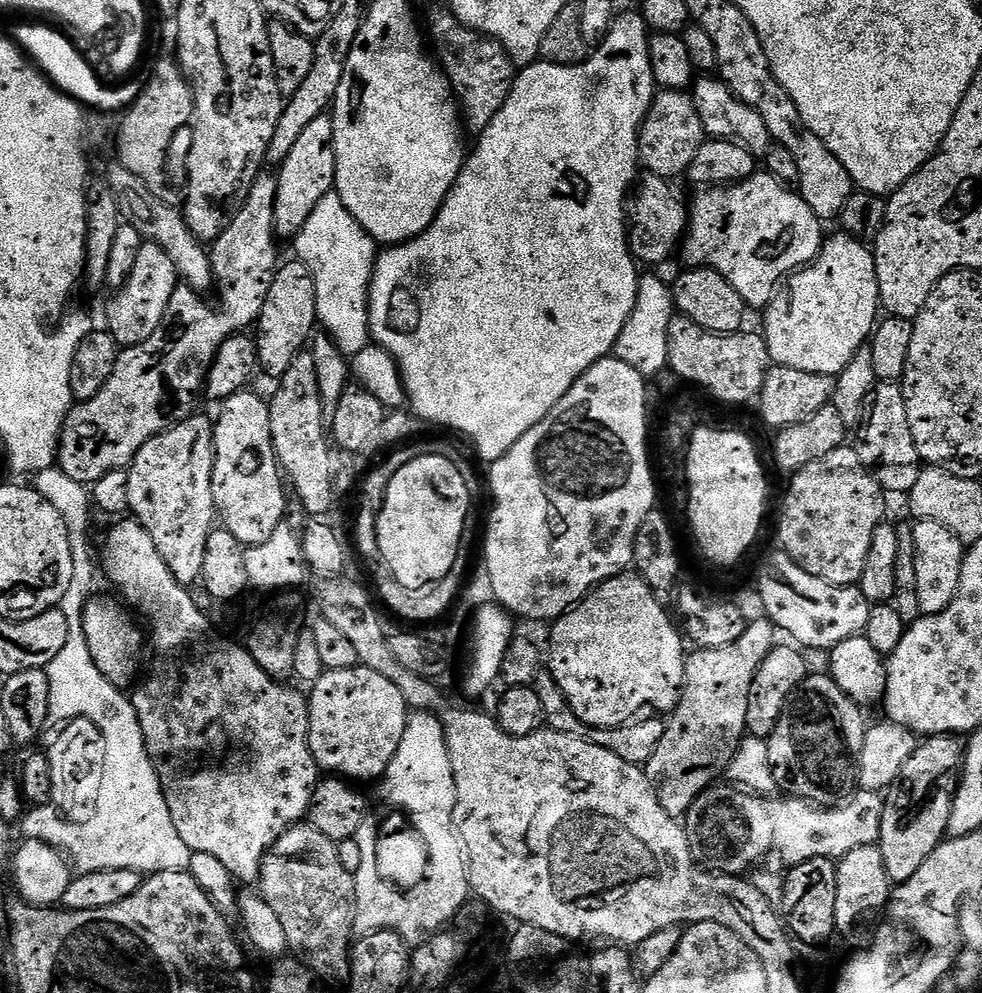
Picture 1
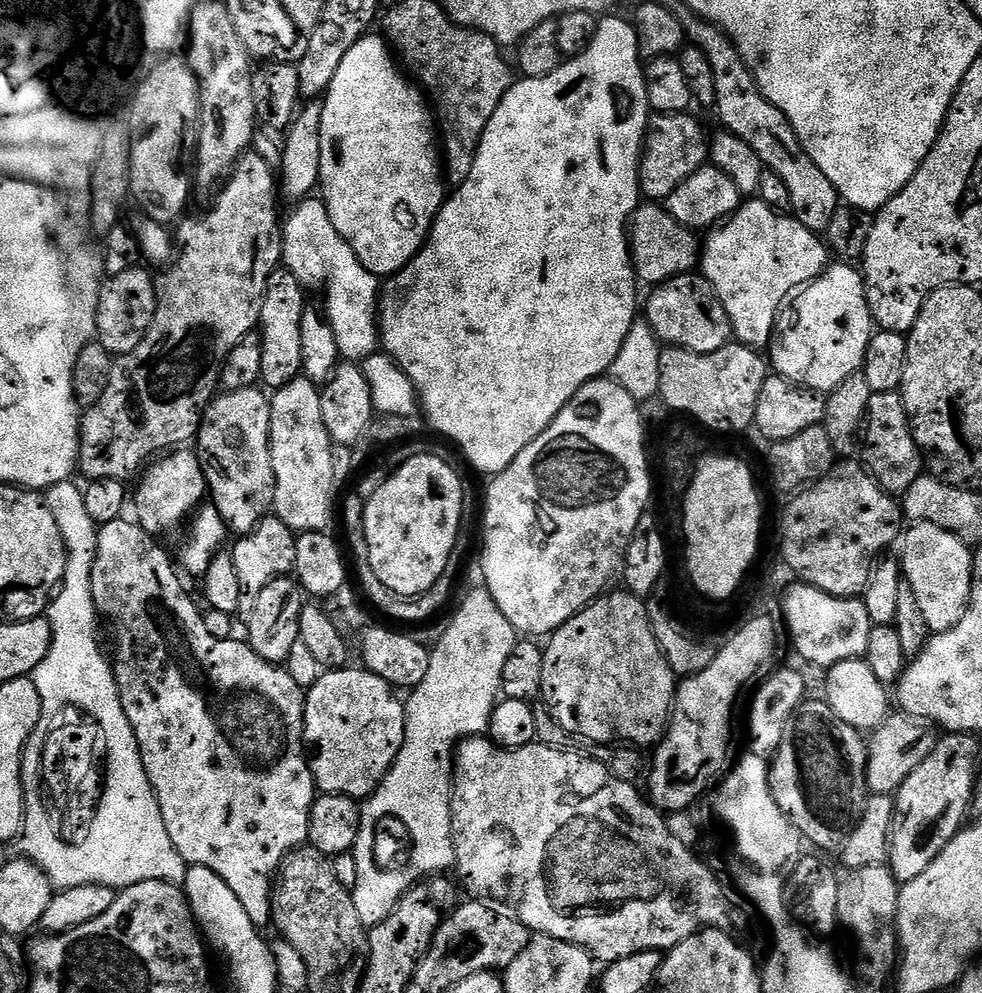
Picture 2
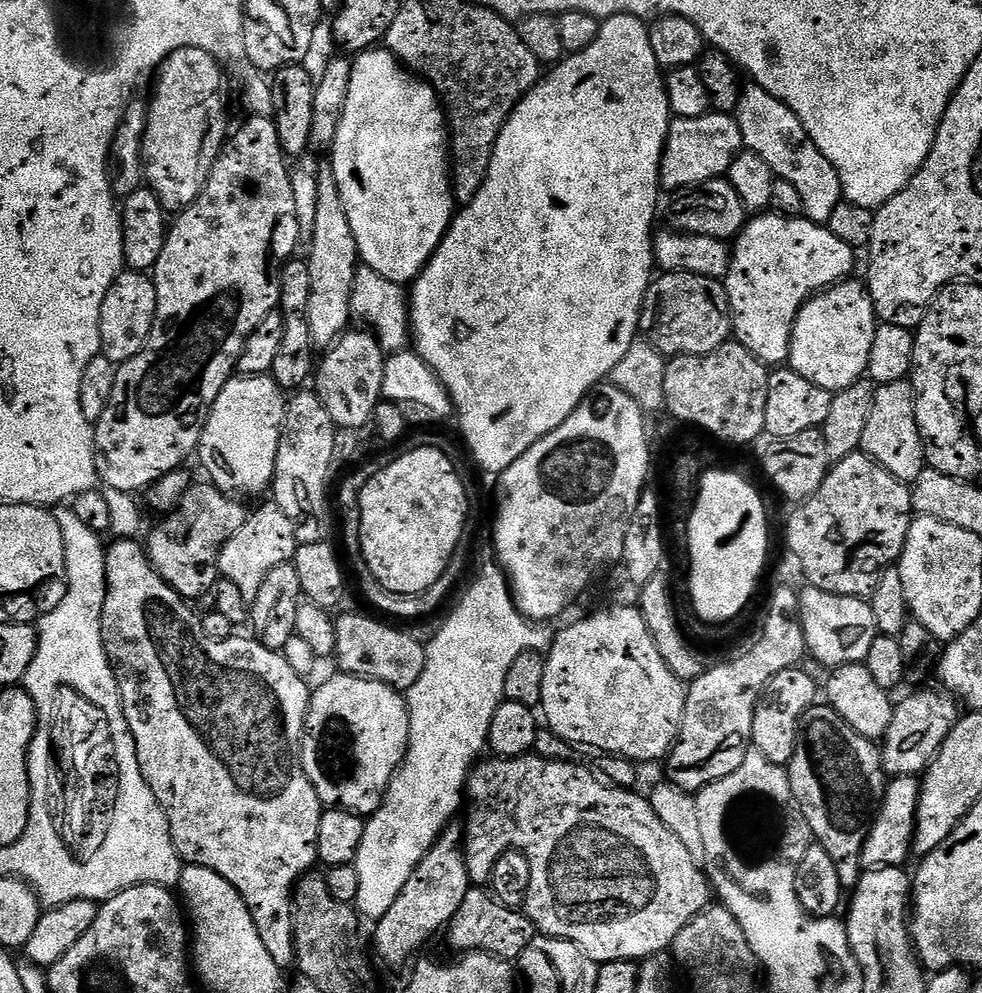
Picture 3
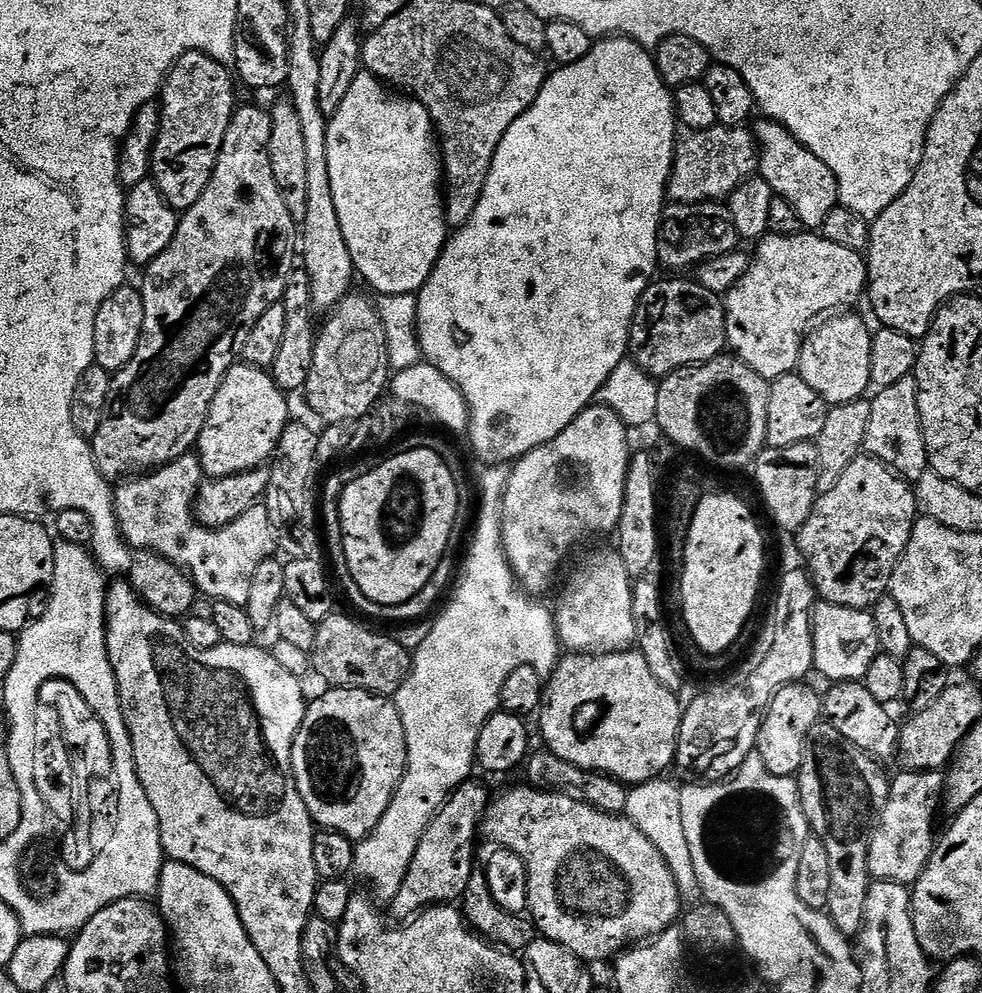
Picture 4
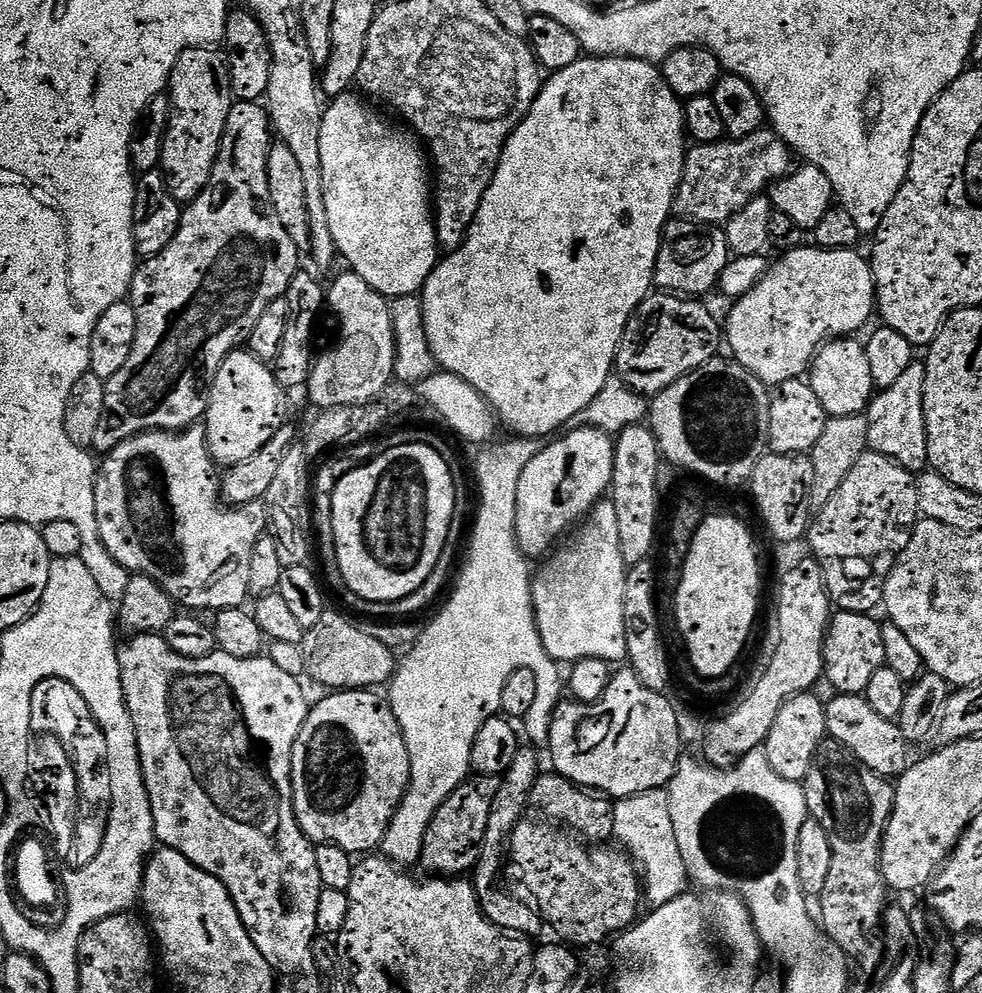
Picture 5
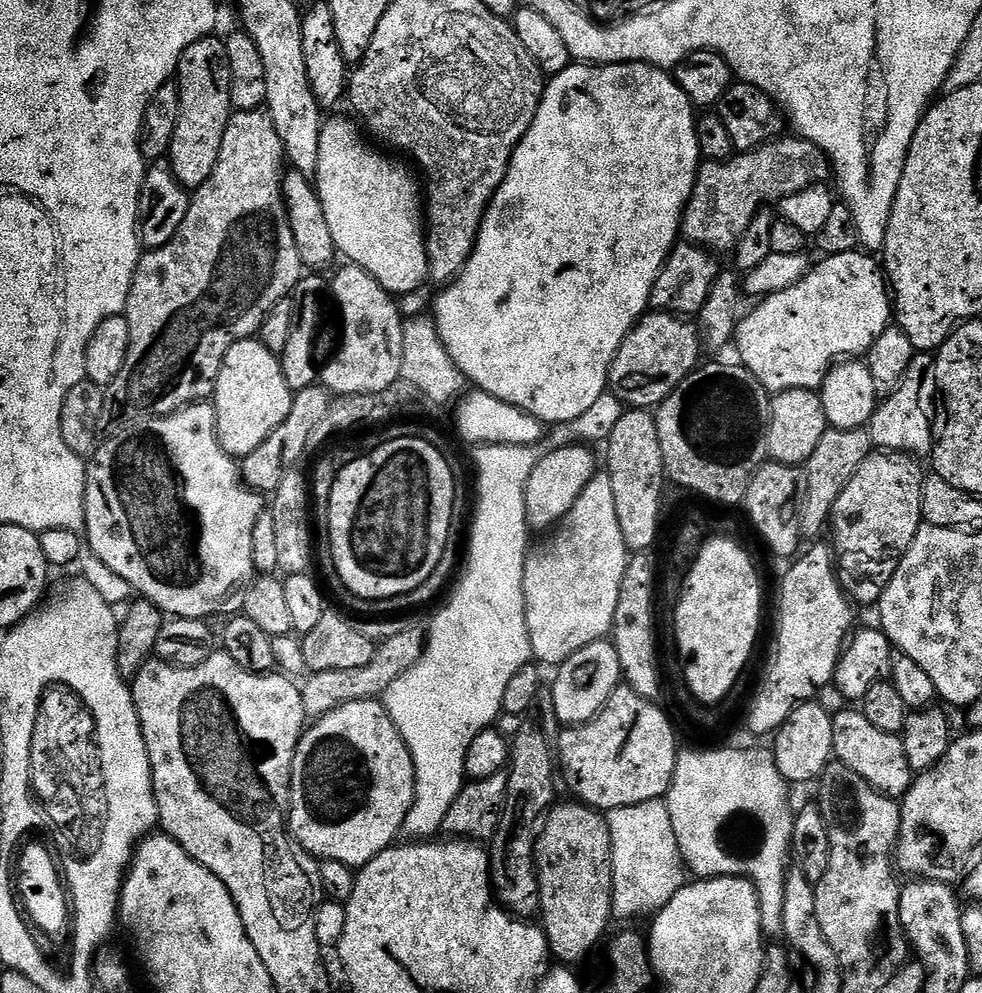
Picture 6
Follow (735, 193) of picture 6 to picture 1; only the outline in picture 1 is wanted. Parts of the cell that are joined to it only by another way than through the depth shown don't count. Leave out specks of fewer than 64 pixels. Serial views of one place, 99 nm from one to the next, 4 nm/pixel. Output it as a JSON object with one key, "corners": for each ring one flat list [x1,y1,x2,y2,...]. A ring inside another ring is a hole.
{"corners":[[660,90,652,97,652,104,640,125,640,159,639,163,648,167,653,176,673,178,683,177,690,162,698,154,706,137,702,118,698,118,696,107,692,105,691,95,684,90]]}

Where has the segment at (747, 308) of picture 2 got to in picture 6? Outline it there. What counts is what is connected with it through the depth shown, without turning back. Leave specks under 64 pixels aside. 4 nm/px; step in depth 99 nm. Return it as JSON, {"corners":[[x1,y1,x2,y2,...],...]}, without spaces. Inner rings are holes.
{"corners":[[864,250,825,255,821,264,813,263,806,275,790,290,782,290,773,296,763,297,752,313,739,317,734,348,740,351,739,363,770,394,786,390,816,390,841,358,860,358,870,346,890,327,894,320,894,300,881,261]]}

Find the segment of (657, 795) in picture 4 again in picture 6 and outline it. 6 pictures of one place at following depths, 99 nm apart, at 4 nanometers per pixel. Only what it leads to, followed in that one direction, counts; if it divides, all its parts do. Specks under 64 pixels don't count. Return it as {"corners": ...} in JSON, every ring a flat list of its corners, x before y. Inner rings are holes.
{"corners":[[658,799,622,806,607,813,606,819,612,847,612,915,617,921,651,917,686,883,686,865,680,857,678,838,674,838,668,805]]}

